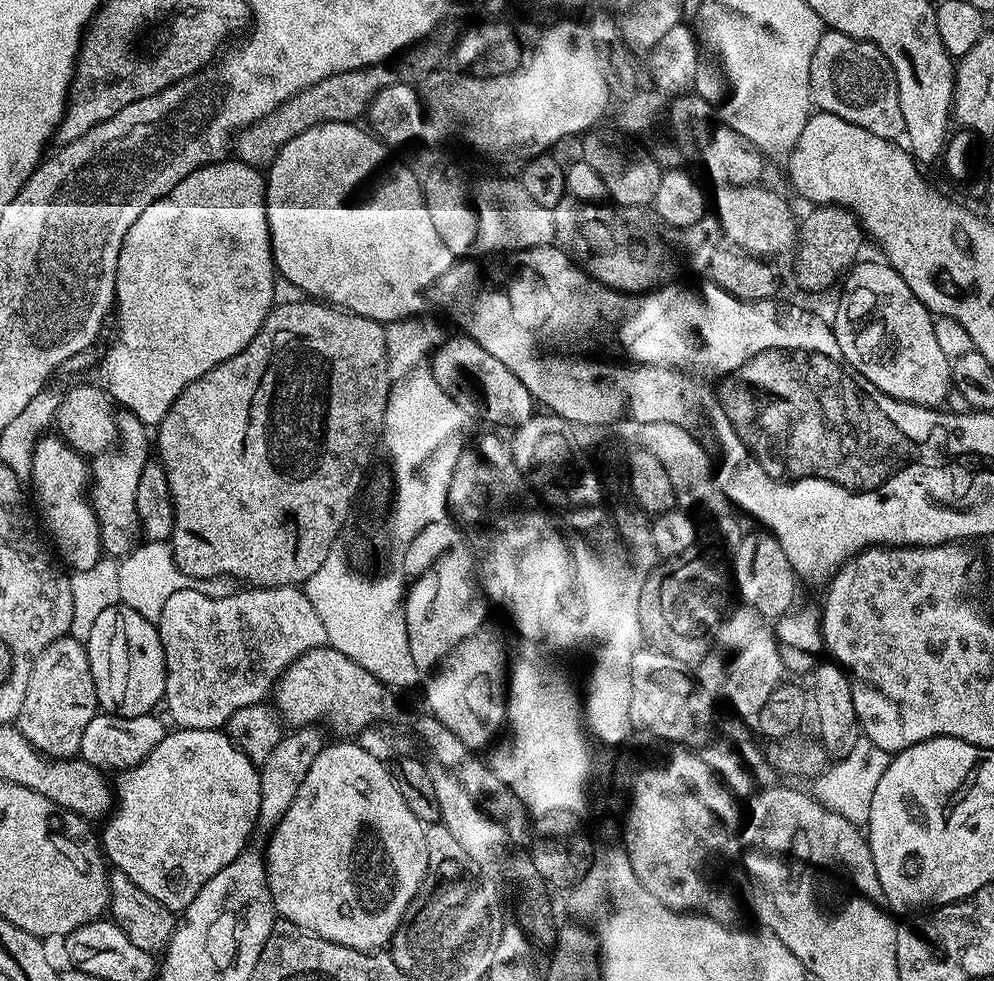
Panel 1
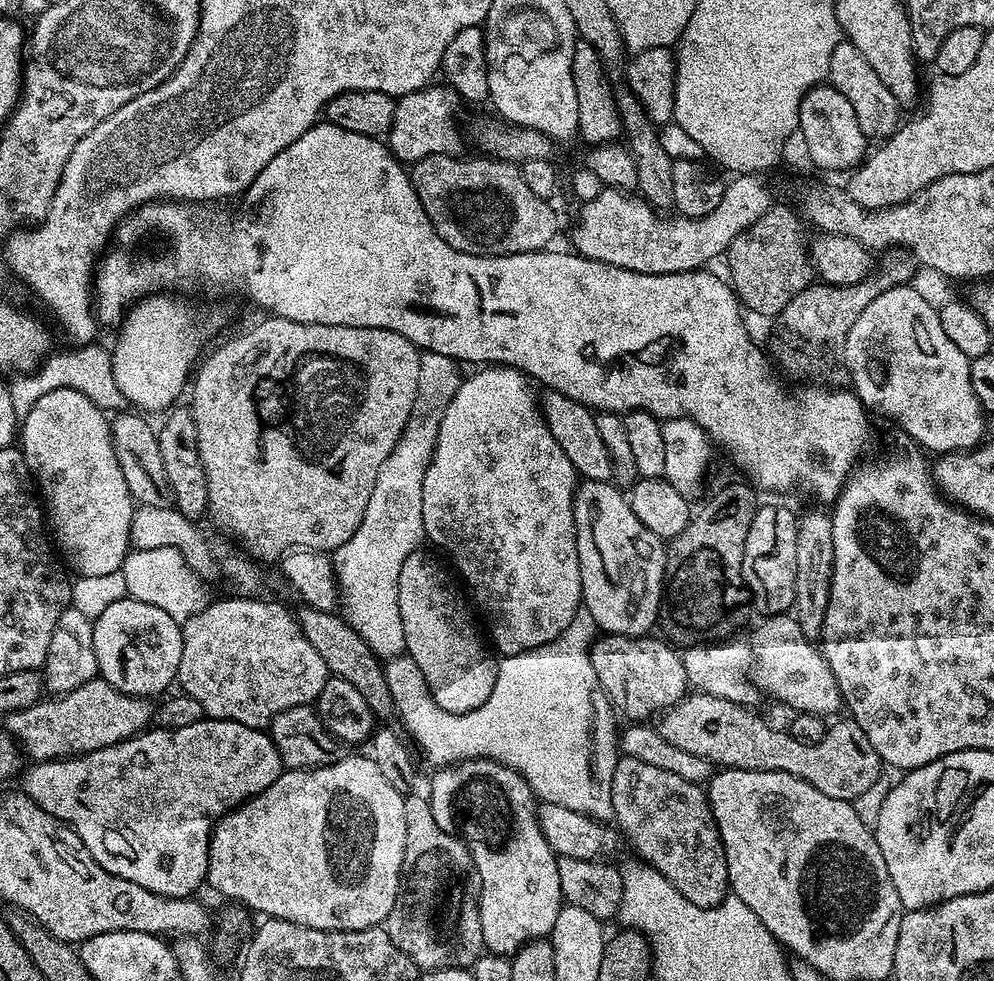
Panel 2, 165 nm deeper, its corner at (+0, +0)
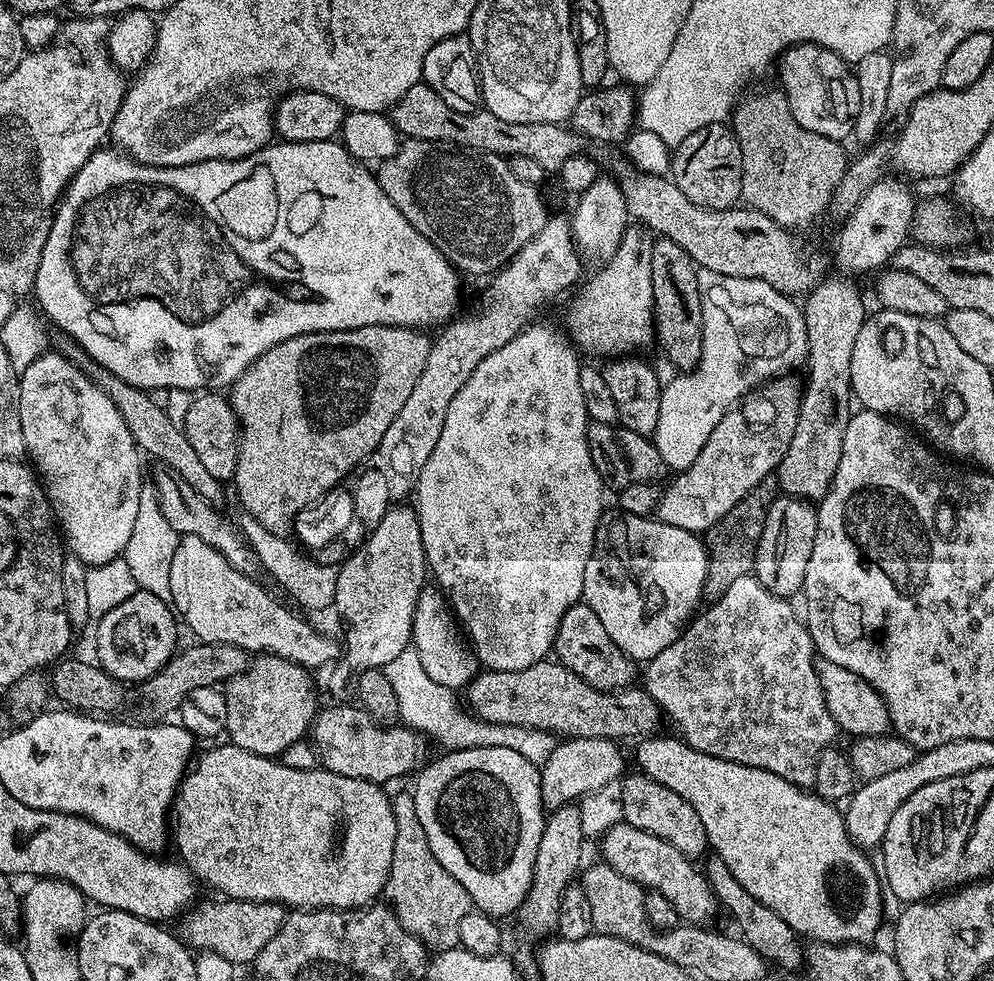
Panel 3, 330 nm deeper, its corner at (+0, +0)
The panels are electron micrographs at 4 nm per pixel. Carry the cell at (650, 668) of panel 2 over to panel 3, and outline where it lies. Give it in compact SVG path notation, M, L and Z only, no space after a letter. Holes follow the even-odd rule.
M583 602L570 606L570 610L562 614L554 656L559 663L567 664L570 671L578 674L578 678L590 682L590 686L599 688L601 692L614 692L635 685L638 680L637 661L631 660L626 653L618 650L618 646L614 646L614 638L610 638L602 622L598 622L598 614L594 614L594 610Z

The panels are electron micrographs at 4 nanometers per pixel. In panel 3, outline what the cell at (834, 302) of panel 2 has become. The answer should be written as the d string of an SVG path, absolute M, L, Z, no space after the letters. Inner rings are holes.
M773 378L767 381L759 390L749 392L739 406L733 407L732 411L724 415L722 422L718 422L714 430L710 430L706 446L698 450L698 458L694 458L689 468L677 471L672 481L667 481L668 488L666 484L661 491L654 513L655 519L670 526L678 526L678 530L707 533L709 528L714 528L720 519L730 514L730 510L734 510L734 506L738 506L738 502L742 502L742 498L746 498L746 494L750 494L750 490L754 490L758 482L775 473L790 446L790 438L794 438L794 426L798 426L802 384L801 381L788 379L792 378Z

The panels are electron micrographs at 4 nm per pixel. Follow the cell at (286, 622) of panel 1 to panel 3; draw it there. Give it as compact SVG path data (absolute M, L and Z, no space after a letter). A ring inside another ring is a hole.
M267 654L257 655L245 672L223 685L227 739L242 750L273 758L294 746L294 742L305 739L318 711L312 676L309 669L294 661Z

